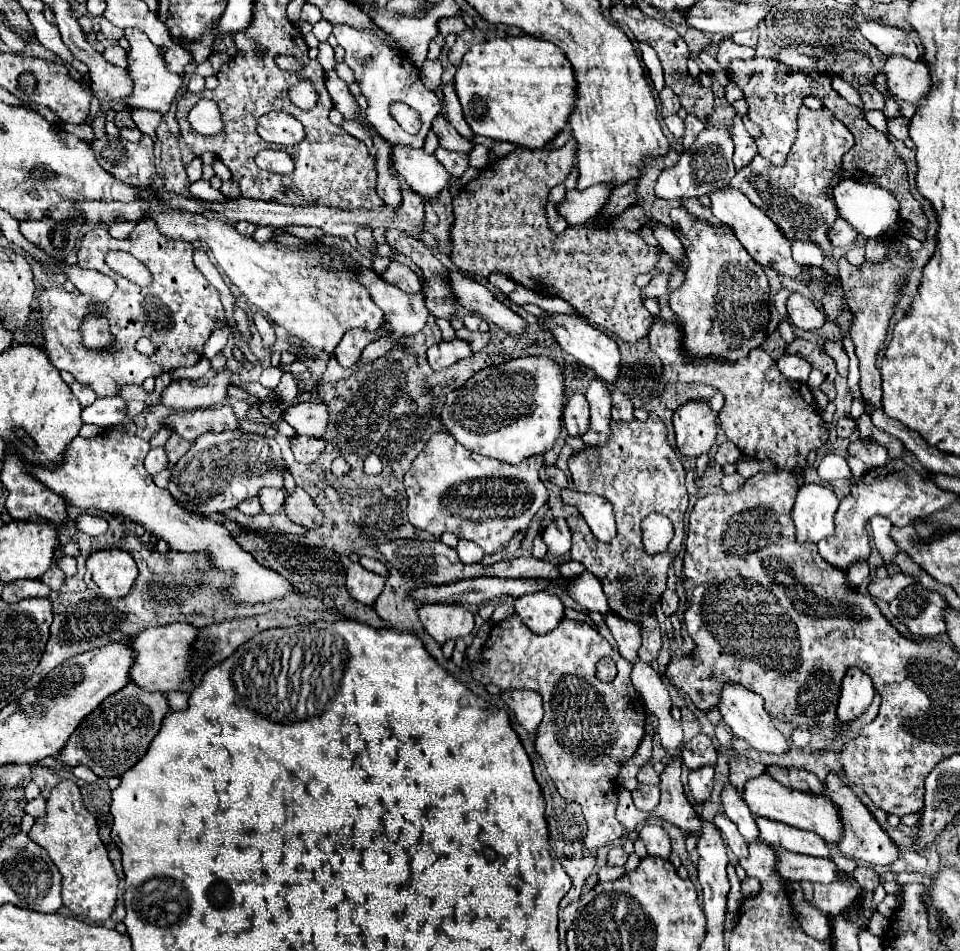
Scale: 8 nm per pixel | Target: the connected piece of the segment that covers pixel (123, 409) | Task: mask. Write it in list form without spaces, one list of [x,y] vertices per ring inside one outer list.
[[[119,396],[115,398],[97,398],[95,404],[83,408],[81,418],[85,424],[95,424],[99,428],[119,426],[127,418],[127,402]]]

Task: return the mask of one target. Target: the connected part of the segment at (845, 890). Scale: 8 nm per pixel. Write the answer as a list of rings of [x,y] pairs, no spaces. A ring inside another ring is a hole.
[[[855,878],[835,880],[829,884],[813,884],[813,886],[815,886],[813,904],[827,916],[839,916],[849,906],[859,904],[859,896],[863,892],[863,888]]]

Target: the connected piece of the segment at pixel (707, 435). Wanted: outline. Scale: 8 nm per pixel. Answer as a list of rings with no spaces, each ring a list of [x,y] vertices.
[[[687,402],[673,416],[677,448],[685,456],[707,454],[715,444],[717,424],[707,402]]]

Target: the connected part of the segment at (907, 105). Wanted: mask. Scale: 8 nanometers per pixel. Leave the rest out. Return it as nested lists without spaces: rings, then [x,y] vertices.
[[[888,92],[885,95],[885,99],[887,98],[892,98],[894,101],[896,101],[896,103],[899,105],[901,109],[902,115],[904,115],[909,121],[911,120],[915,113],[915,106],[912,103],[900,99],[891,92]]]

